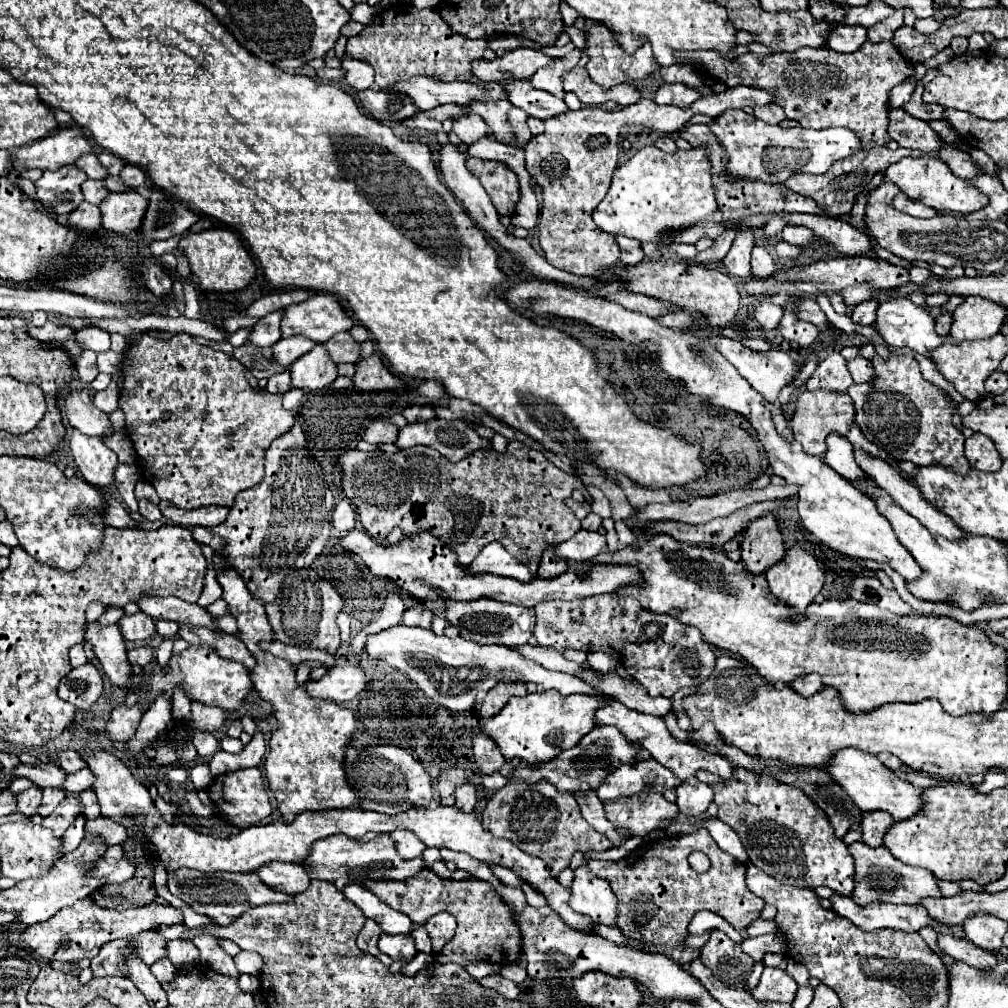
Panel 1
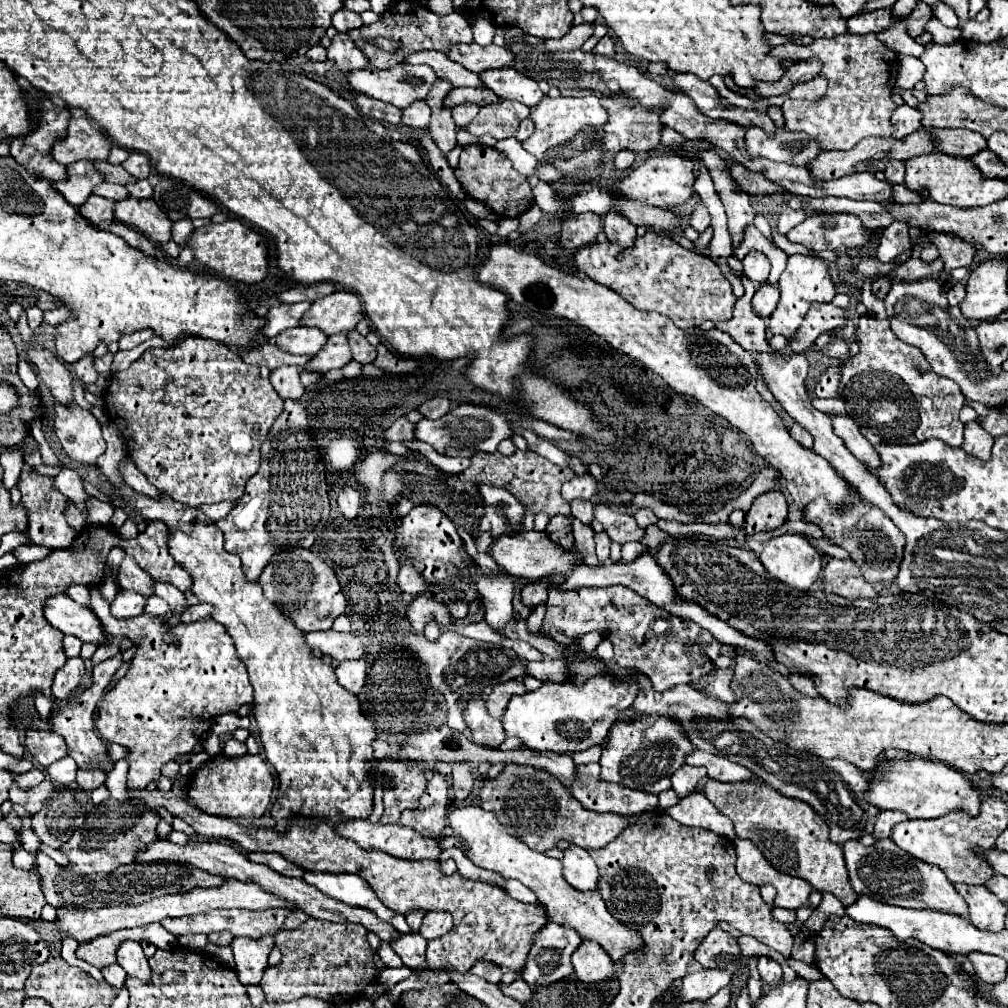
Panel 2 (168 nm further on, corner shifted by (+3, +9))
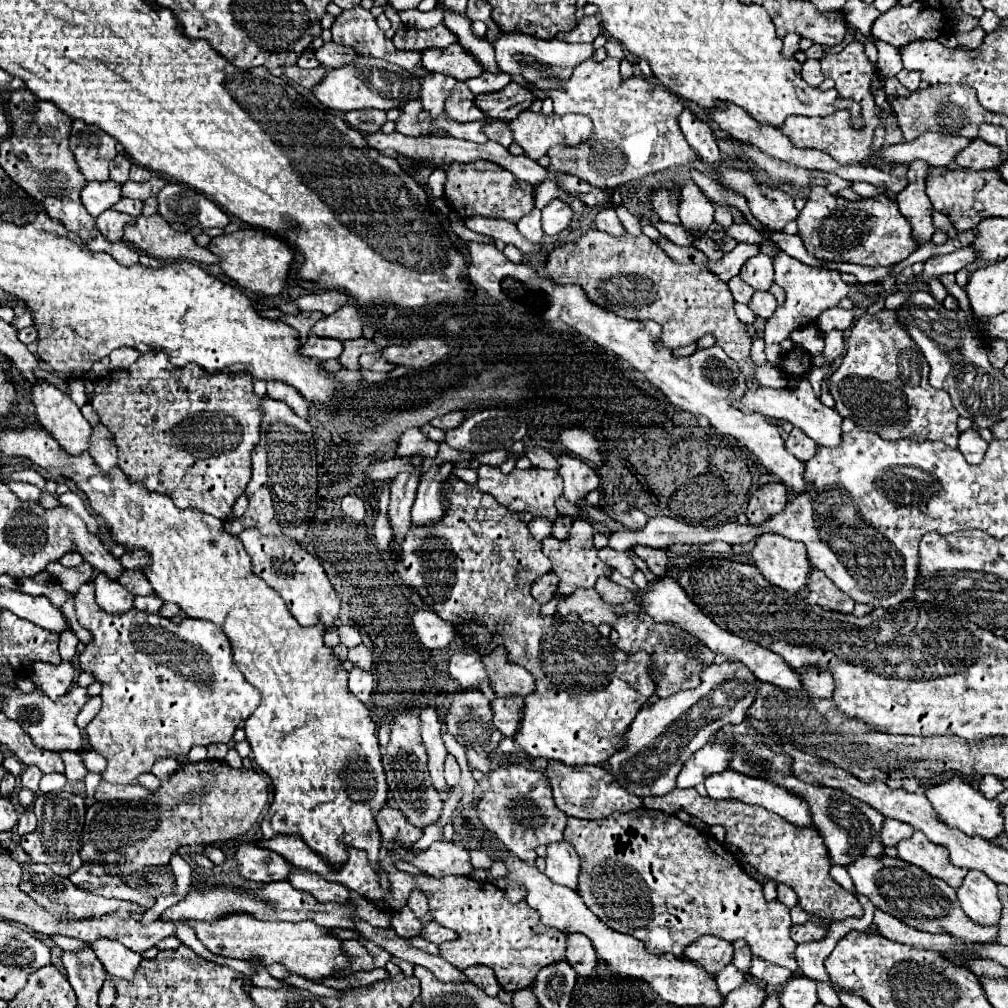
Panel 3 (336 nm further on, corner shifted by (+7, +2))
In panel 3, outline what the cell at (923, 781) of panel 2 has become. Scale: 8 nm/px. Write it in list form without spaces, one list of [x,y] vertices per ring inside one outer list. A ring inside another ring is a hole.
[[[949,778],[939,784],[931,784],[925,788],[925,796],[931,802],[933,810],[941,818],[943,824],[949,824],[949,828],[957,828],[969,836],[981,836],[985,840],[995,840],[999,832],[1003,832],[1003,816],[1001,816],[1001,804],[997,800],[987,800],[977,788],[969,786],[963,778]]]

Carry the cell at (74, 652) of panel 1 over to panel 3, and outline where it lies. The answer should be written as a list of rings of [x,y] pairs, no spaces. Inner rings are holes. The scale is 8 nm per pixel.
[[[71,630],[61,634],[61,640],[59,640],[59,654],[61,654],[63,662],[71,662],[71,660],[73,660],[77,644],[79,644],[79,640],[77,640],[77,636],[75,636]]]

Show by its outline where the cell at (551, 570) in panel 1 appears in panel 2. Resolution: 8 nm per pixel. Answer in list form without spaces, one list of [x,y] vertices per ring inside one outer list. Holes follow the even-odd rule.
[[[557,515],[557,517],[553,517],[551,519],[551,523],[547,525],[547,533],[549,533],[549,537],[557,543],[557,545],[561,545],[561,547],[565,547],[567,545],[567,549],[569,547],[573,547],[573,521],[569,521],[569,517],[561,517],[561,515]]]

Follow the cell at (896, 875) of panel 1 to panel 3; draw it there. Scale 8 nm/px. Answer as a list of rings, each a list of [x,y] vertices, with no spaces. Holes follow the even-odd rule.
[[[861,856],[847,866],[847,872],[855,884],[855,892],[867,896],[879,910],[899,918],[907,926],[933,934],[953,934],[965,942],[995,942],[997,930],[993,926],[975,924],[959,906],[955,890],[943,880],[927,874],[925,870],[891,856]]]

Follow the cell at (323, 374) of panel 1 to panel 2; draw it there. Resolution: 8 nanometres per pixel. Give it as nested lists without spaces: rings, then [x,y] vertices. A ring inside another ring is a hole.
[[[337,333],[333,337],[329,337],[327,345],[315,355],[315,359],[311,359],[305,365],[305,369],[327,373],[331,369],[341,369],[343,365],[347,365],[353,359],[347,339],[349,339],[347,333]]]

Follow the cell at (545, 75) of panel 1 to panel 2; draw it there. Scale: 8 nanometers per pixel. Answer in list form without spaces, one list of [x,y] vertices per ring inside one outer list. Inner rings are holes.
[[[581,23],[581,25],[571,27],[571,31],[565,33],[565,37],[549,39],[549,41],[545,41],[545,45],[549,51],[559,51],[559,49],[571,51],[571,49],[581,47],[591,35],[593,35],[593,23]]]

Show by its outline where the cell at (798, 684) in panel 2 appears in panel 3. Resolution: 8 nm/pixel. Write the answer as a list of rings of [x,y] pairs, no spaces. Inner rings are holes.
[[[817,668],[799,670],[801,686],[811,698],[831,698],[833,694],[833,676],[829,672],[821,672]]]

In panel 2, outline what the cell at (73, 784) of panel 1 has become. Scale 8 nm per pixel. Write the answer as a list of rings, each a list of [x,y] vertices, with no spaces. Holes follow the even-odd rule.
[[[63,757],[61,761],[53,763],[47,767],[47,773],[49,773],[49,779],[59,783],[59,785],[69,785],[75,781],[75,775],[77,775],[77,763],[71,759],[71,757]]]

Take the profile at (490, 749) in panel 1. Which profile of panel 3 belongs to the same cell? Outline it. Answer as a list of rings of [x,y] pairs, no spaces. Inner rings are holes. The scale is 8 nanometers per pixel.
[[[479,688],[461,690],[453,696],[447,714],[447,730],[459,744],[485,754],[495,752],[503,740],[503,734],[493,728],[489,700]]]

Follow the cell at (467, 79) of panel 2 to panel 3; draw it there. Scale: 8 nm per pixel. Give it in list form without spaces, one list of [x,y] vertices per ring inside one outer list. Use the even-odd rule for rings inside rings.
[[[357,6],[353,10],[343,10],[337,18],[335,18],[335,24],[331,28],[333,32],[333,42],[337,44],[343,44],[343,46],[349,46],[353,48],[359,56],[367,56],[367,58],[383,58],[391,64],[397,64],[401,68],[405,68],[407,72],[413,72],[415,76],[423,78],[429,74],[429,70],[421,64],[421,52],[407,52],[407,50],[397,50],[389,38],[385,38],[385,34],[377,28],[375,24],[375,18],[369,10]]]

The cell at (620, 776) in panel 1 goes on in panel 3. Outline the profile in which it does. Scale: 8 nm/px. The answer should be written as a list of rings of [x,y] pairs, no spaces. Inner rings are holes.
[[[723,662],[721,666],[711,664],[701,672],[701,686],[695,690],[681,690],[673,696],[659,698],[651,706],[643,706],[635,720],[631,722],[629,730],[623,734],[621,748],[607,760],[605,770],[631,794],[645,798],[645,796],[663,796],[675,788],[677,772],[683,768],[685,760],[689,760],[699,748],[703,748],[709,738],[725,724],[741,724],[745,720],[747,708],[753,704],[757,694],[755,676],[745,668],[741,662]]]

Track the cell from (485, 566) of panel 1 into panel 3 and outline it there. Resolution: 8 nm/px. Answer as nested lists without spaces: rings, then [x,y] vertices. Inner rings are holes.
[[[575,520],[575,524],[569,530],[569,538],[567,540],[557,540],[553,536],[547,536],[543,540],[543,552],[545,556],[549,556],[551,560],[551,572],[559,576],[559,584],[557,584],[557,594],[569,594],[573,592],[573,588],[583,586],[583,588],[593,588],[599,576],[609,576],[611,568],[605,566],[599,558],[597,558],[597,548],[593,546],[593,528],[587,520]]]

